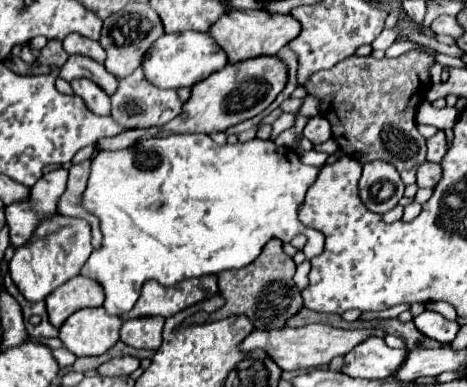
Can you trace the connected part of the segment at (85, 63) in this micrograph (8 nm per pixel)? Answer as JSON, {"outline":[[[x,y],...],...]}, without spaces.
{"outline":[[[69,55],[65,67],[61,67],[61,73],[59,73],[65,81],[71,81],[71,79],[77,79],[77,77],[87,77],[87,79],[93,79],[97,85],[101,85],[109,95],[117,89],[117,79],[107,73],[107,69],[97,63],[95,59],[91,57],[85,57],[85,55]]]}

